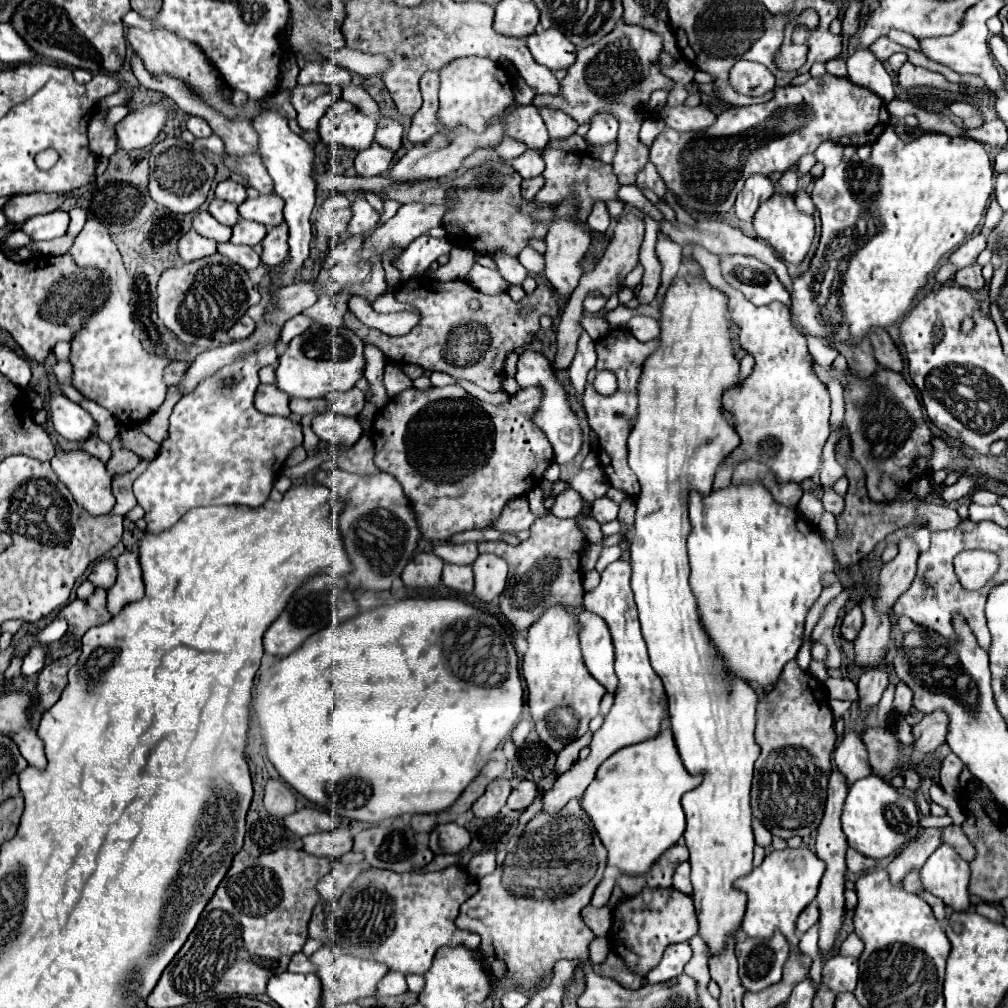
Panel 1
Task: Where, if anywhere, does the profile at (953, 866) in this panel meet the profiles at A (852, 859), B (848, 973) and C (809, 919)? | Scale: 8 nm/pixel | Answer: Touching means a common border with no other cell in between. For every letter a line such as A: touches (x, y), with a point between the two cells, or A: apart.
A: apart
B: apart
C: apart

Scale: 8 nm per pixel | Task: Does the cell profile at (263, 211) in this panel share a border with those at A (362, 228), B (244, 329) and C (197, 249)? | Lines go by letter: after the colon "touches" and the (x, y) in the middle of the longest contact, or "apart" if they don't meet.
A: apart
B: apart
C: apart

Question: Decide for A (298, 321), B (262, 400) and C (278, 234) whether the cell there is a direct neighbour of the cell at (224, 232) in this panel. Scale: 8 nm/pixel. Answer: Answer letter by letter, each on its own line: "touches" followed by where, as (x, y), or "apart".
A: apart
B: apart
C: apart

